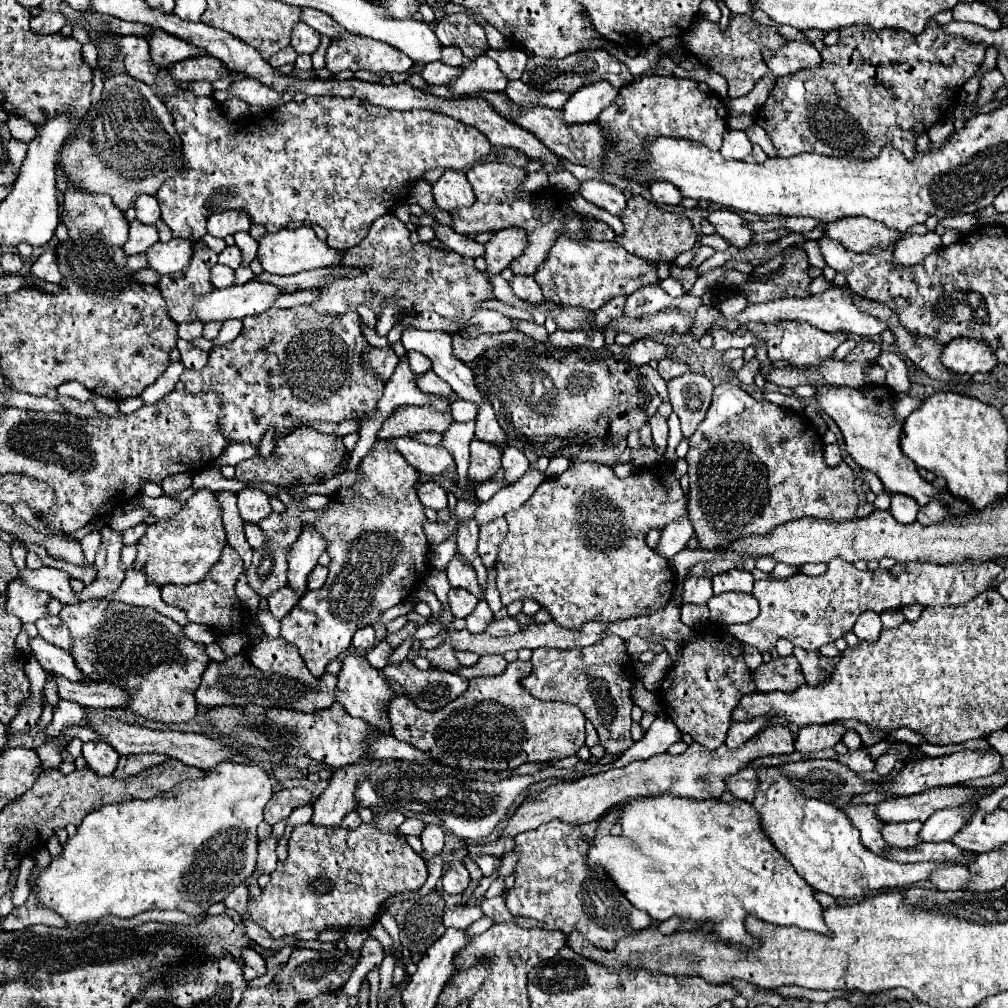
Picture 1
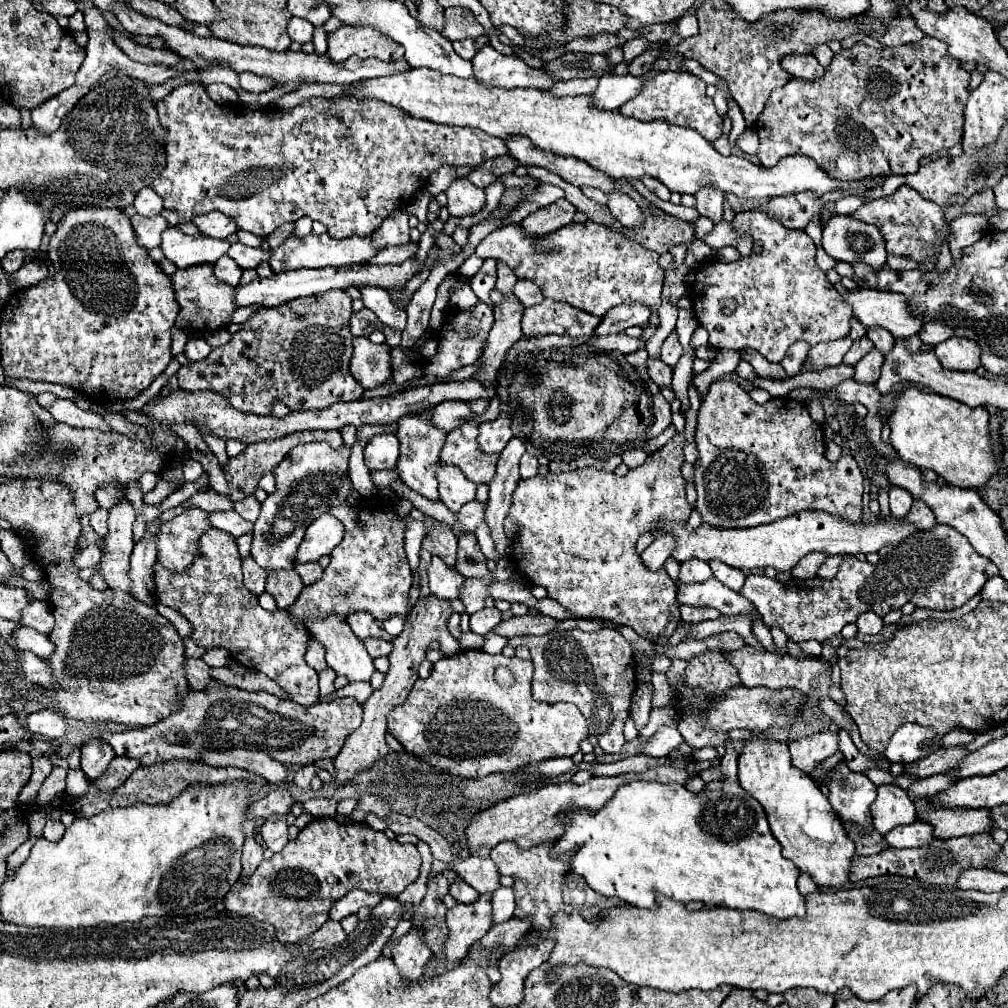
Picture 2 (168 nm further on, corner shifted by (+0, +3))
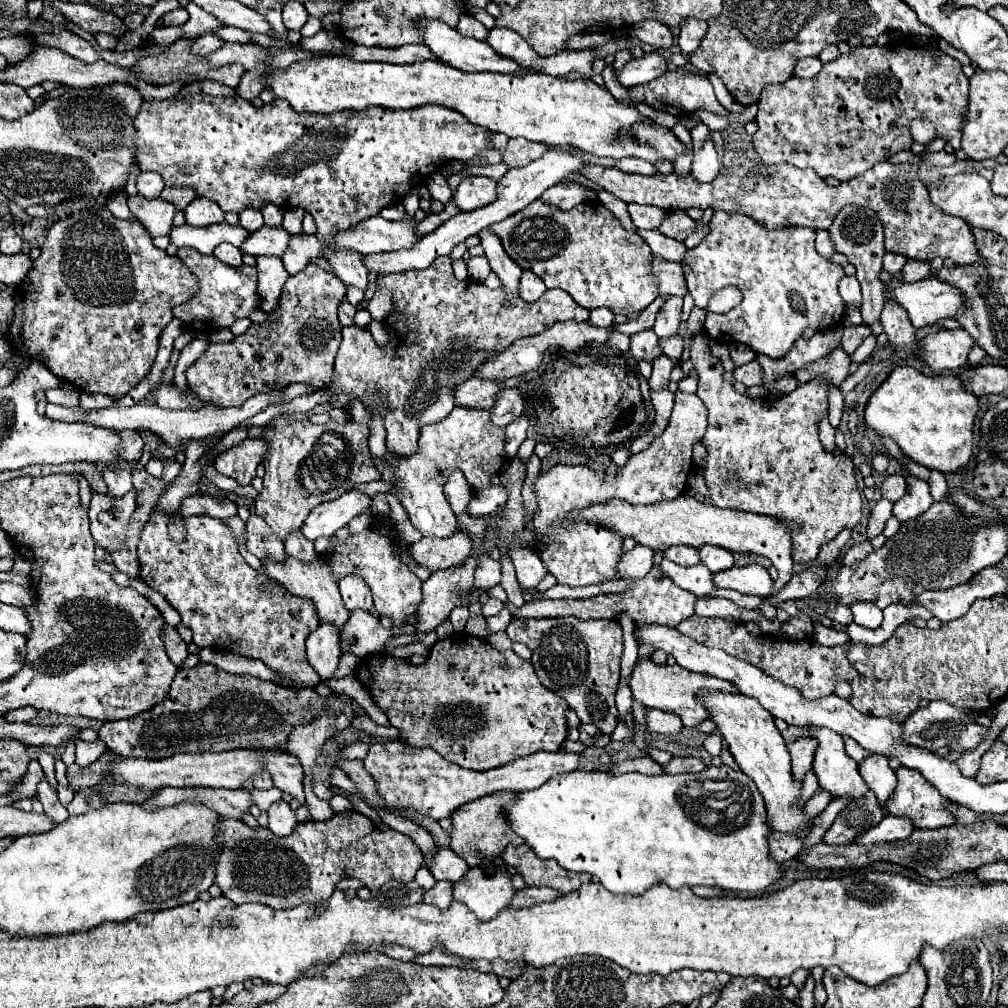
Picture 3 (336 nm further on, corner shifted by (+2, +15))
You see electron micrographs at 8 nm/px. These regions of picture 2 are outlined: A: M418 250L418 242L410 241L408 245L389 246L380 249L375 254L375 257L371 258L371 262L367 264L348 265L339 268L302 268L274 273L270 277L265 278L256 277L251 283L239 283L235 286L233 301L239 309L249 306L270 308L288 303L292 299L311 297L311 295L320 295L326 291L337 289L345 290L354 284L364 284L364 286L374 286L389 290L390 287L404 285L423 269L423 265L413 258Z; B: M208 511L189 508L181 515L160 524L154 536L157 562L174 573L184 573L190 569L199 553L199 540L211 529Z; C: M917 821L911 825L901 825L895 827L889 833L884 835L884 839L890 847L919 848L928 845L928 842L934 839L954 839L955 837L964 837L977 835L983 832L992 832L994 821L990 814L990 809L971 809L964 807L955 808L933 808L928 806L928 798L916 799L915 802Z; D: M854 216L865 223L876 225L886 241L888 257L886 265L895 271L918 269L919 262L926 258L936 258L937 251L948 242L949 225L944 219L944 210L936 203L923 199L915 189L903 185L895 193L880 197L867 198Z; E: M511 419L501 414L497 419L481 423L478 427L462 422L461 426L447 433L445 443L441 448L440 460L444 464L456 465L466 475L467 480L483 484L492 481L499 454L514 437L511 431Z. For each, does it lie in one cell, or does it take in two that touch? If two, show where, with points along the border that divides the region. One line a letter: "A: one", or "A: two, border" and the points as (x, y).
A: two, border (412, 257), (399, 264), (375, 264), (370, 262)
B: one
C: two, border (917, 820), (927, 822), (933, 829), (933, 834), (936, 837)
D: two, border (888, 254), (896, 253), (908, 256), (918, 262)
E: two, border (478, 427), (476, 437), (478, 448), (482, 452), (498, 454)

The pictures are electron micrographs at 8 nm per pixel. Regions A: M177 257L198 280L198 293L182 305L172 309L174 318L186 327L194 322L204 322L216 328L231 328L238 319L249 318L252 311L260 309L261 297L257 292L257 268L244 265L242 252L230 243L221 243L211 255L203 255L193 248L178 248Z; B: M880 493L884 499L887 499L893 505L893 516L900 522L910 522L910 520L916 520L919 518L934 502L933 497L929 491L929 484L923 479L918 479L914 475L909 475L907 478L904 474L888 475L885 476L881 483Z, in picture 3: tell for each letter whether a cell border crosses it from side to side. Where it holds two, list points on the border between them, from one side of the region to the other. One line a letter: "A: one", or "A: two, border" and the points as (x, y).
A: two, border (212, 253), (218, 260), (231, 266), (242, 264)
B: two, border (906, 478), (906, 491), (894, 503)

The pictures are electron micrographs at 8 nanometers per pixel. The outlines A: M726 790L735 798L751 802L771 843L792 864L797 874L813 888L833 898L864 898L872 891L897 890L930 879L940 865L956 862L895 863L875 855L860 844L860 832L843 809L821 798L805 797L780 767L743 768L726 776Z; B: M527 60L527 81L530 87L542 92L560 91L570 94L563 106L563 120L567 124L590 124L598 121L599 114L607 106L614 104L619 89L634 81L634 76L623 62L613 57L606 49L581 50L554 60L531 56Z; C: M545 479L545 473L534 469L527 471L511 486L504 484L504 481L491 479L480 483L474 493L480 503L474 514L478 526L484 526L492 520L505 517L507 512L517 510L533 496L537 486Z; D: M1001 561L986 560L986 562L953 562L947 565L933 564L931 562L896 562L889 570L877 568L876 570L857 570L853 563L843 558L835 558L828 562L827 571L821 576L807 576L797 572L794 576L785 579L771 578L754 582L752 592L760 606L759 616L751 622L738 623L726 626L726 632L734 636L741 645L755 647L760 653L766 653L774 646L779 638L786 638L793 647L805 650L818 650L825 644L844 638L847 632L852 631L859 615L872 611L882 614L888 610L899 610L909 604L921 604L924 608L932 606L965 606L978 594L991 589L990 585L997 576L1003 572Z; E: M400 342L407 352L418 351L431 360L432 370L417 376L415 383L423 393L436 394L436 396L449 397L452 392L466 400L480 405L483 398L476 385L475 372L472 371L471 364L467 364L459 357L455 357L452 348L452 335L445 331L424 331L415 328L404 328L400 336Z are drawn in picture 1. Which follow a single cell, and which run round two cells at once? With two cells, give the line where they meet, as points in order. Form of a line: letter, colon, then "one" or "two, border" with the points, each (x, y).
A: two, border (757, 770), (755, 772), (757, 787), (754, 790), (752, 802)
B: two, border (618, 89), (605, 79), (602, 79), (580, 87), (570, 94)
C: two, border (506, 486), (499, 489), (488, 500), (480, 503)
D: one
E: two, border (432, 370), (443, 380), (452, 391)

